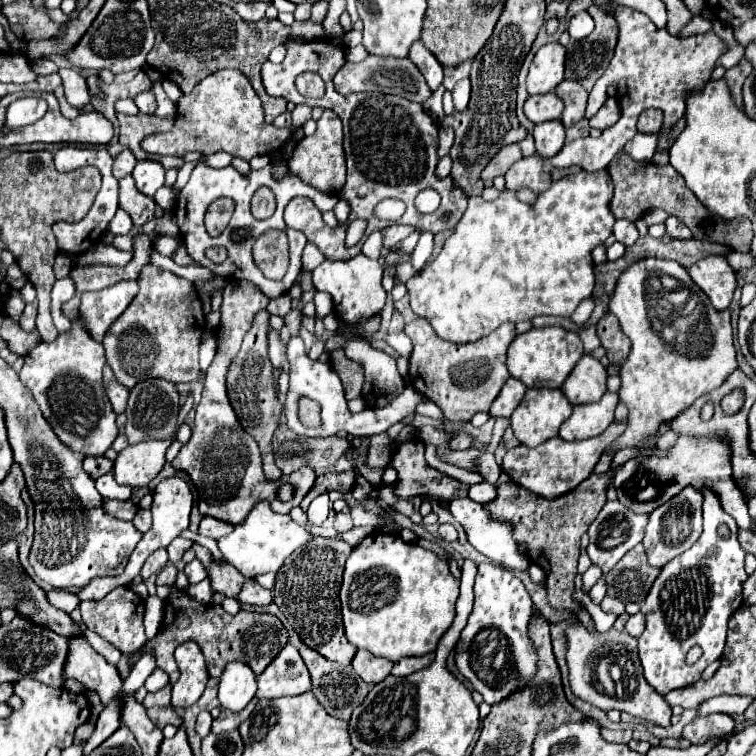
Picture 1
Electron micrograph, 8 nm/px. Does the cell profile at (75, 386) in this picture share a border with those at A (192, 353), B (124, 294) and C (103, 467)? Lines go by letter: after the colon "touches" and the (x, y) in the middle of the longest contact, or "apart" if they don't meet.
A: touches (104, 352)
B: touches (87, 330)
C: touches (95, 455)

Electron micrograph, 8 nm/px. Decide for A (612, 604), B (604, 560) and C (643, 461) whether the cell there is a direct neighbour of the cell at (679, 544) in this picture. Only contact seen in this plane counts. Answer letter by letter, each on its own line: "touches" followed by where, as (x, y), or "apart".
A: apart
B: touches (645, 528)
C: touches (676, 495)

